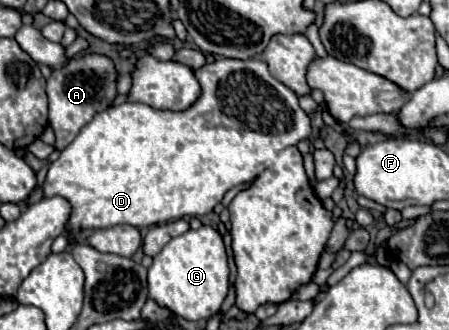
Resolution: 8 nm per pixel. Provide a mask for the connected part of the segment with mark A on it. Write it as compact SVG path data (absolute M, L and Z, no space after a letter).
M87 53L79 59L71 59L63 69L53 69L47 79L47 97L49 97L49 125L55 131L55 147L61 151L71 143L79 129L91 121L95 111L105 111L115 99L115 69L111 59Z

